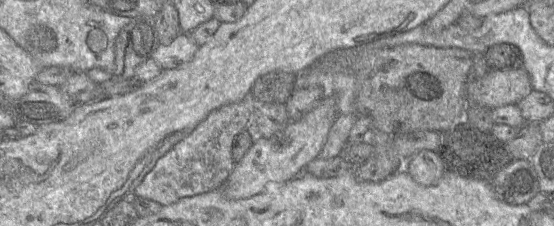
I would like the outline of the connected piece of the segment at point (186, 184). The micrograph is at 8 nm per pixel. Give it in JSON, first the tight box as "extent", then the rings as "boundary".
{"extent":[133,93,255,206],"boundary":[[[249,93],[241,102],[225,105],[211,111],[190,134],[158,159],[153,169],[147,173],[142,182],[135,188],[133,196],[157,202],[162,206],[168,206],[182,198],[221,188],[235,166],[232,158],[235,137],[245,130],[252,111],[255,109],[255,104],[253,95]]]}

